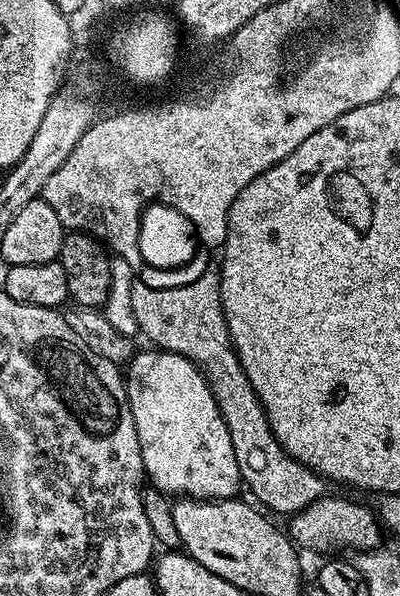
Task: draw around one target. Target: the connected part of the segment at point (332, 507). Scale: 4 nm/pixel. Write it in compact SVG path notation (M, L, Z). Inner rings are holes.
M327 494L289 520L288 534L303 549L328 550L330 548L354 548L356 552L373 551L381 545L384 530L375 511L358 502Z

